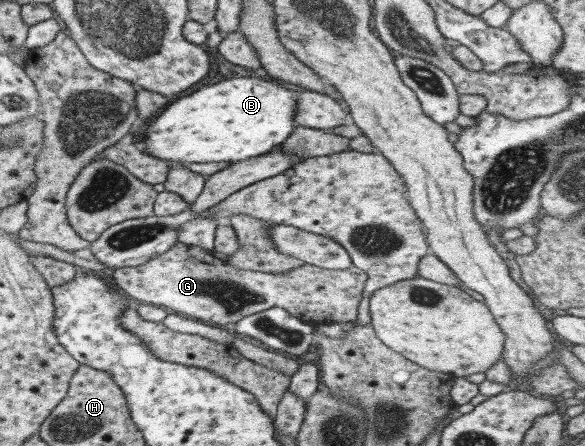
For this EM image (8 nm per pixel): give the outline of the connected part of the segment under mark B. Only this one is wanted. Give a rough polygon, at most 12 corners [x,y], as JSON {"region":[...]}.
{"region":[[234,77],[163,107],[139,149],[234,163],[292,128],[296,94]]}

